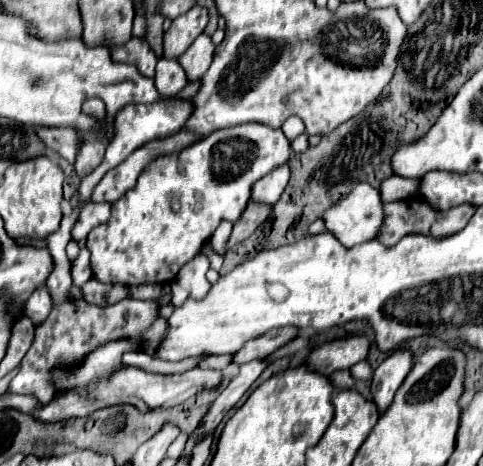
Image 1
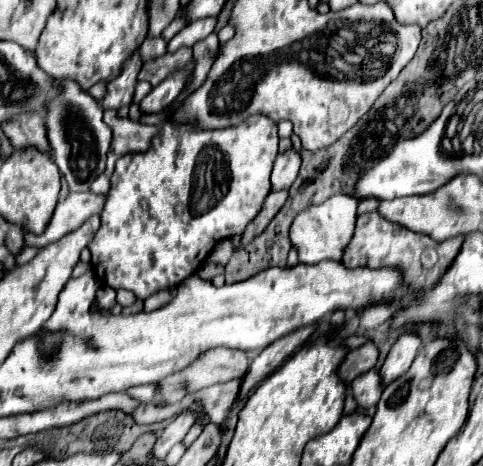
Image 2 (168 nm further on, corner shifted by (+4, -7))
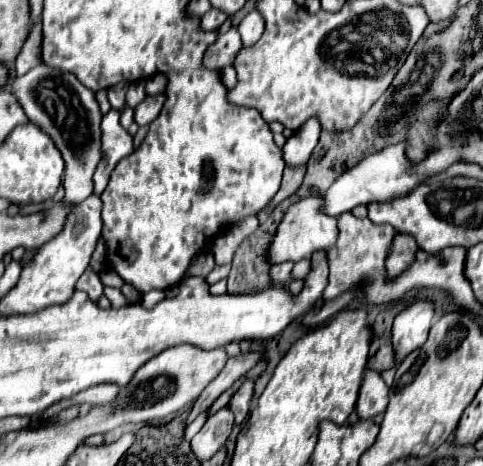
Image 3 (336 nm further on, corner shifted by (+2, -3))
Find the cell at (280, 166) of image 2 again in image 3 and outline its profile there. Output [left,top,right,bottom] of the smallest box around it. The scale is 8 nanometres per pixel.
[284,120,320,166]

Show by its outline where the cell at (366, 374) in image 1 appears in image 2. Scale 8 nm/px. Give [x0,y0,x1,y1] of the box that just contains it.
[350,370,382,408]

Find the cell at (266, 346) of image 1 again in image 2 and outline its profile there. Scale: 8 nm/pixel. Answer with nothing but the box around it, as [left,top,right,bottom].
[160,348,250,404]

